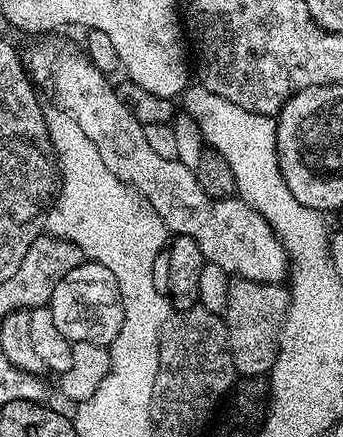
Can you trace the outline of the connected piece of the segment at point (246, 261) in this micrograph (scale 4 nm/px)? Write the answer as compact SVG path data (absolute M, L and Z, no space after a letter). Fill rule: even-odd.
M43 41L31 53L31 58L26 58L25 64L30 72L31 80L36 86L48 85L51 93L55 96L54 104L62 109L67 116L71 117L89 135L93 147L101 151L101 159L105 159L105 167L121 179L124 186L130 187L147 200L153 207L155 214L167 224L168 230L176 237L188 237L201 247L201 255L204 262L221 267L232 278L244 277L257 283L269 283L278 285L288 276L289 262L287 252L279 236L273 231L273 227L249 203L234 197L210 197L201 191L201 183L197 183L197 175L190 164L183 165L182 160L170 161L161 159L149 147L145 139L145 131L142 123L135 118L121 103L119 94L114 84L110 85L108 74L102 73L92 61L82 52L70 49L67 45L58 45L55 41Z

